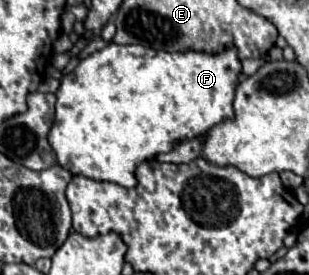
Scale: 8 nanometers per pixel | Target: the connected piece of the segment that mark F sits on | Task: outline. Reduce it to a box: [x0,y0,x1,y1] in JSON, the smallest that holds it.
[49,45,241,187]

